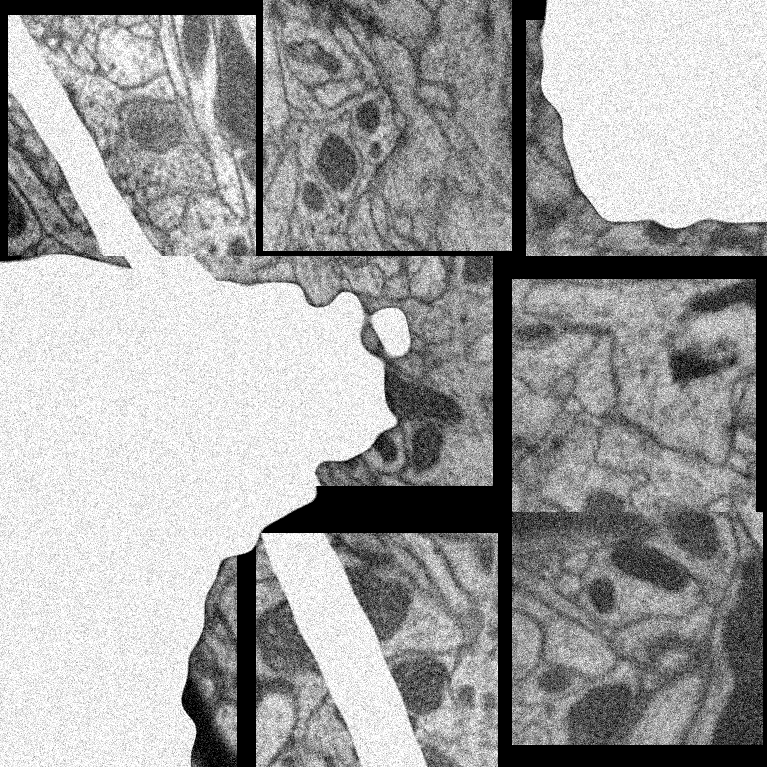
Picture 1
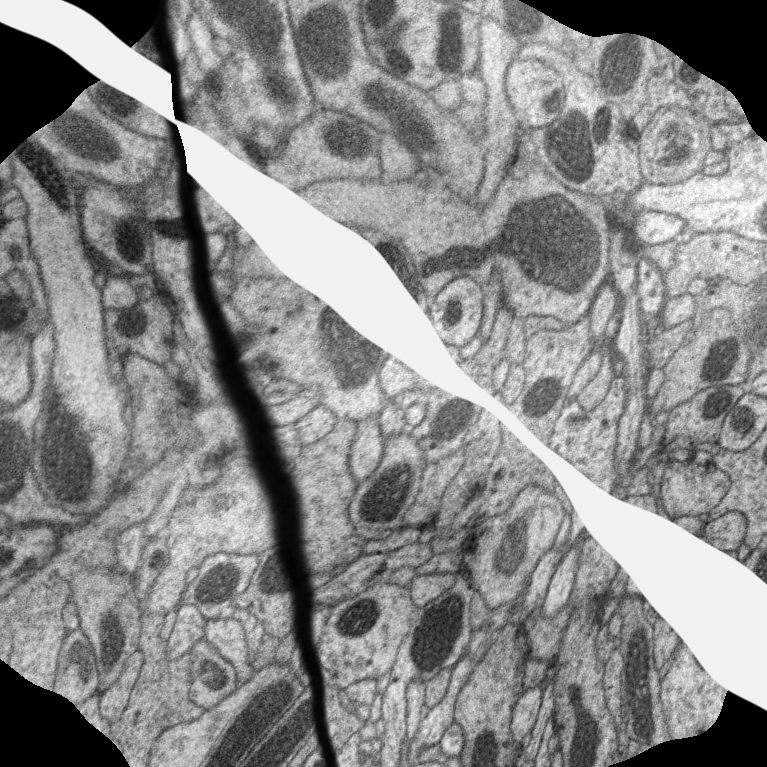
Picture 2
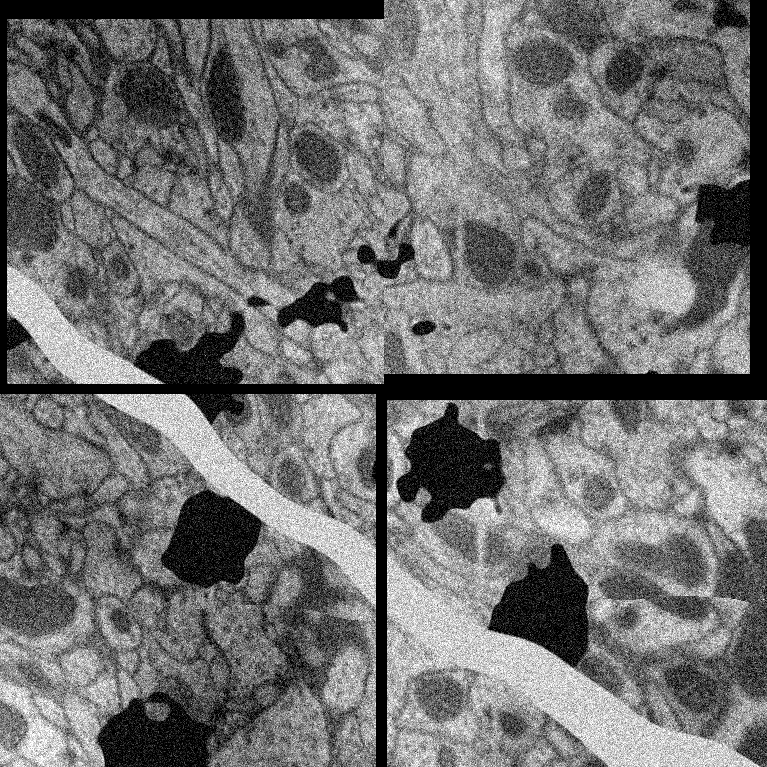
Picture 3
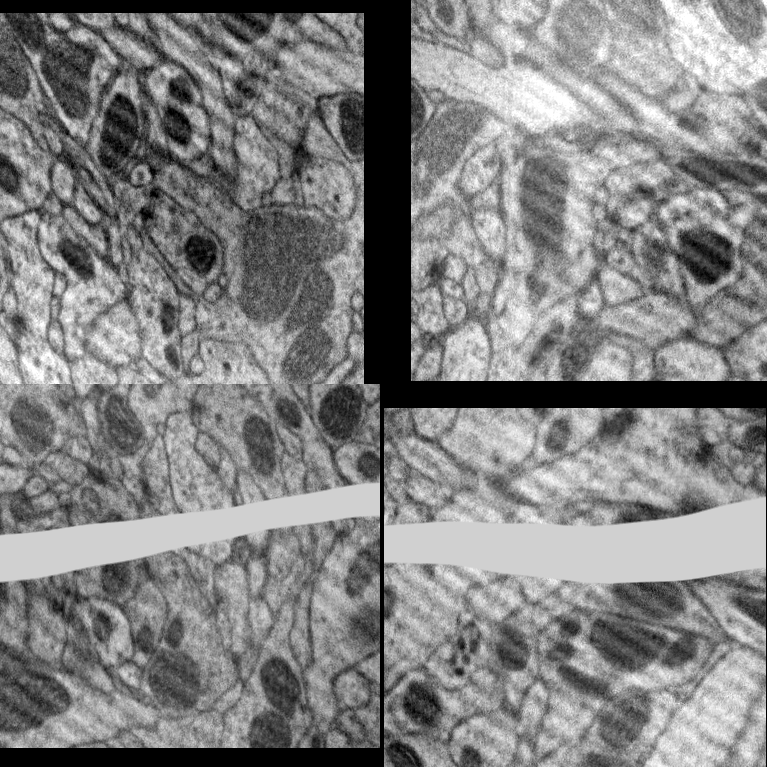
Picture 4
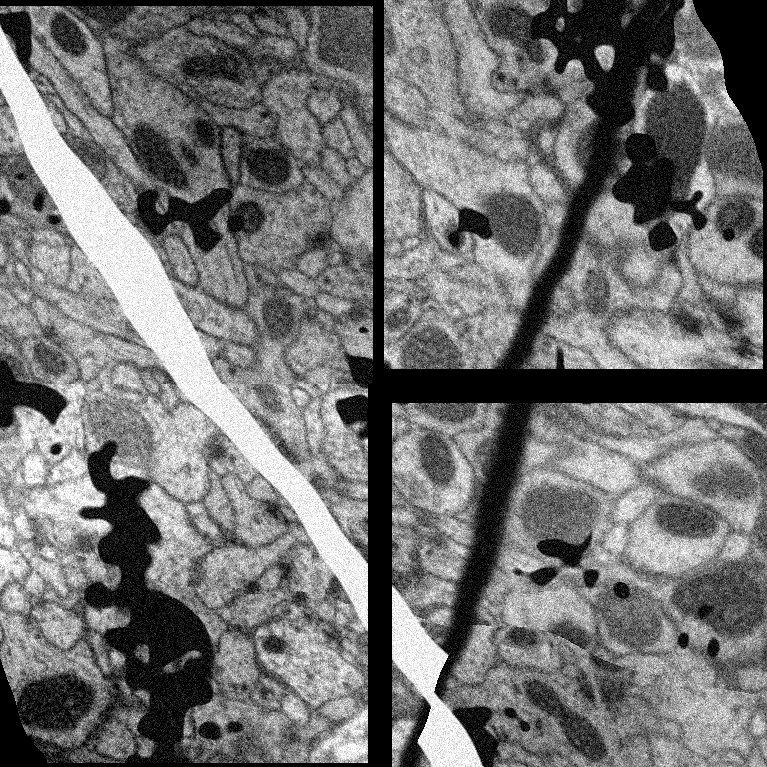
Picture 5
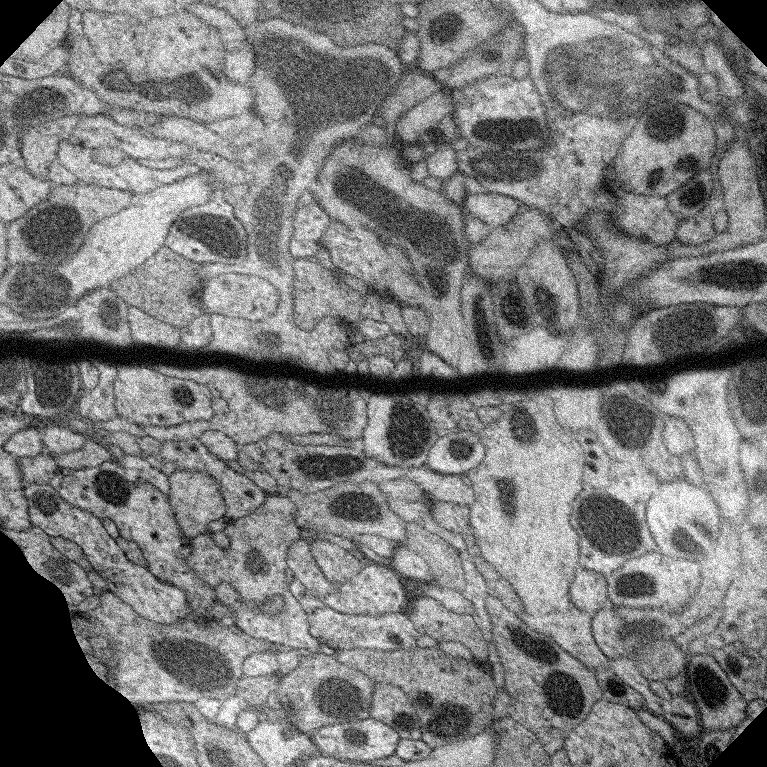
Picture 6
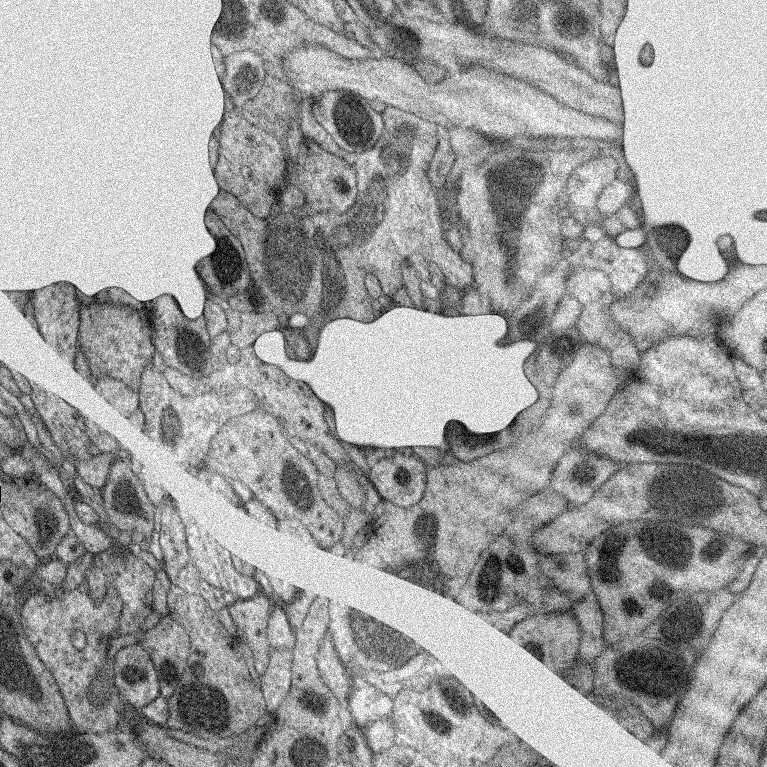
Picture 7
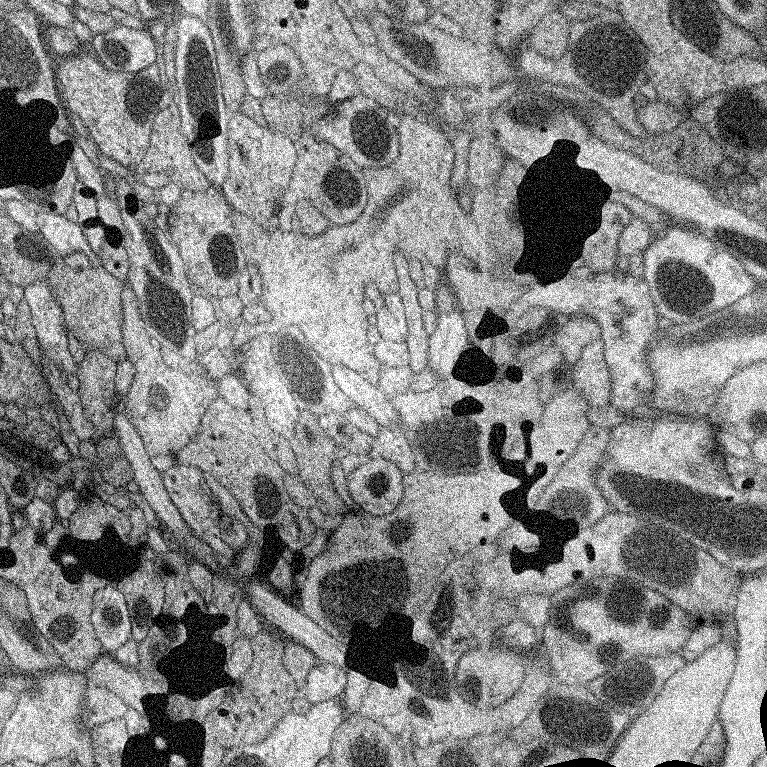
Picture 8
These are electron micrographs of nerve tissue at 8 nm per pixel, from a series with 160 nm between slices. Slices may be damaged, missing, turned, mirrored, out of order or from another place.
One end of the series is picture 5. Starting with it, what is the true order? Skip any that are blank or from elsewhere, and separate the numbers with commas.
5, 3, 1, 2, 8, 7, 4, 6

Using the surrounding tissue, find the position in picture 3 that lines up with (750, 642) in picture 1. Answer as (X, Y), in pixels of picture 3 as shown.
(759, 675)

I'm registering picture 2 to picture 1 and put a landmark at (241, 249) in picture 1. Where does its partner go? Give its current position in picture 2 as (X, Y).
(352, 621)

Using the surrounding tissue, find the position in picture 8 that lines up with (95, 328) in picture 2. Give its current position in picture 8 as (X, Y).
(633, 190)

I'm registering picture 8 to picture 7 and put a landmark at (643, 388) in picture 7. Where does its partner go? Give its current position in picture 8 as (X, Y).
(625, 440)

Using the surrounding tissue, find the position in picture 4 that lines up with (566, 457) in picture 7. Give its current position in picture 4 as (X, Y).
(539, 491)

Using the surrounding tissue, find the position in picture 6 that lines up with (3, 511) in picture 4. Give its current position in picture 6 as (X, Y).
(238, 763)

